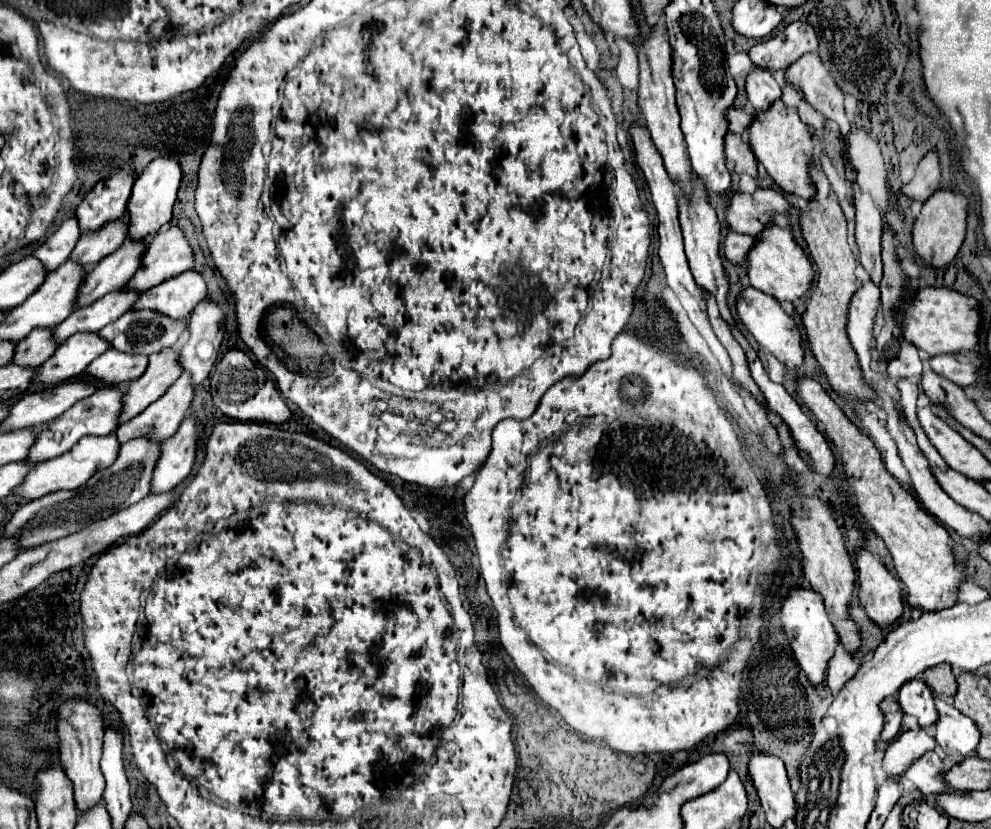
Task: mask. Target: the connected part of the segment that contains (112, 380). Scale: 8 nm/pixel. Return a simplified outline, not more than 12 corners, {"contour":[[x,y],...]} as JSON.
{"contour":[[106,350],[86,368],[114,386],[140,378],[146,356]]}

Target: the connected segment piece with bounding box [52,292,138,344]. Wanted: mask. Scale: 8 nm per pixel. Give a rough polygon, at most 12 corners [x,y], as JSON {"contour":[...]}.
{"contour":[[122,292],[72,312],[54,328],[62,344],[76,332],[98,332],[128,312],[136,298]]}

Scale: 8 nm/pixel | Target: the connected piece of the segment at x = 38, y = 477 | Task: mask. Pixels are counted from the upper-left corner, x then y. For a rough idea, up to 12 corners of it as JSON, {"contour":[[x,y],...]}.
{"contour":[[86,436],[36,464],[12,494],[28,502],[80,488],[118,456],[118,440]]}

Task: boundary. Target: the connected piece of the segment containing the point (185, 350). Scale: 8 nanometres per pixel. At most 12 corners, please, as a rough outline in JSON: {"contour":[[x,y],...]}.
{"contour":[[198,304],[178,364],[198,386],[224,338],[224,312]]}

